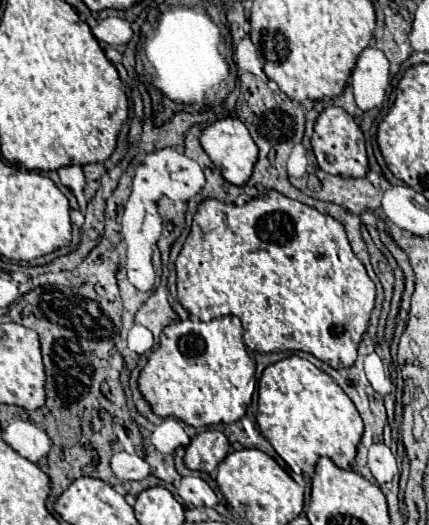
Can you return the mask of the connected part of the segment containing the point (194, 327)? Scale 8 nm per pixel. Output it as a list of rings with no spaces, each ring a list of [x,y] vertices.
[[[237,316],[209,322],[199,318],[169,324],[159,338],[159,348],[139,374],[139,390],[151,410],[163,418],[179,418],[193,428],[229,424],[243,418],[255,392],[255,362],[243,344]]]

